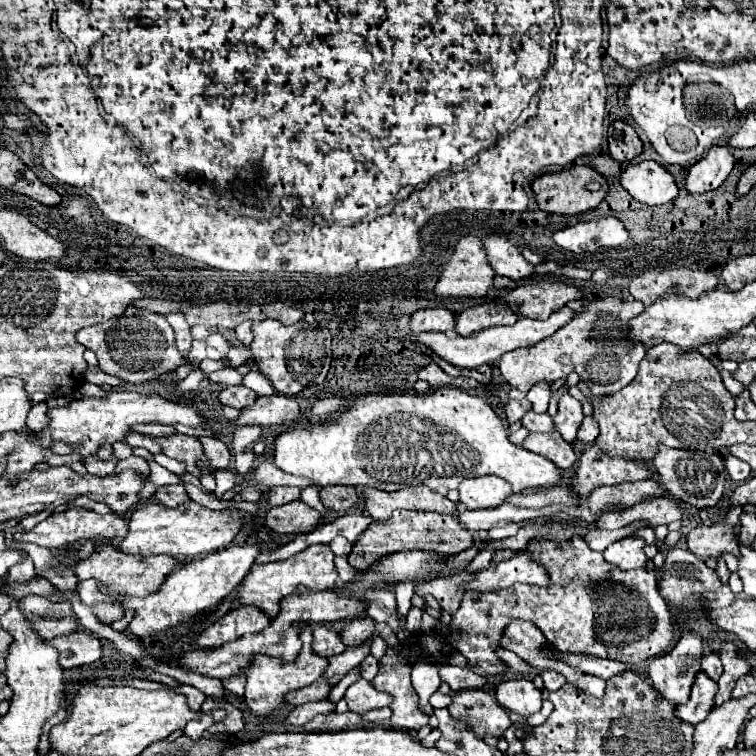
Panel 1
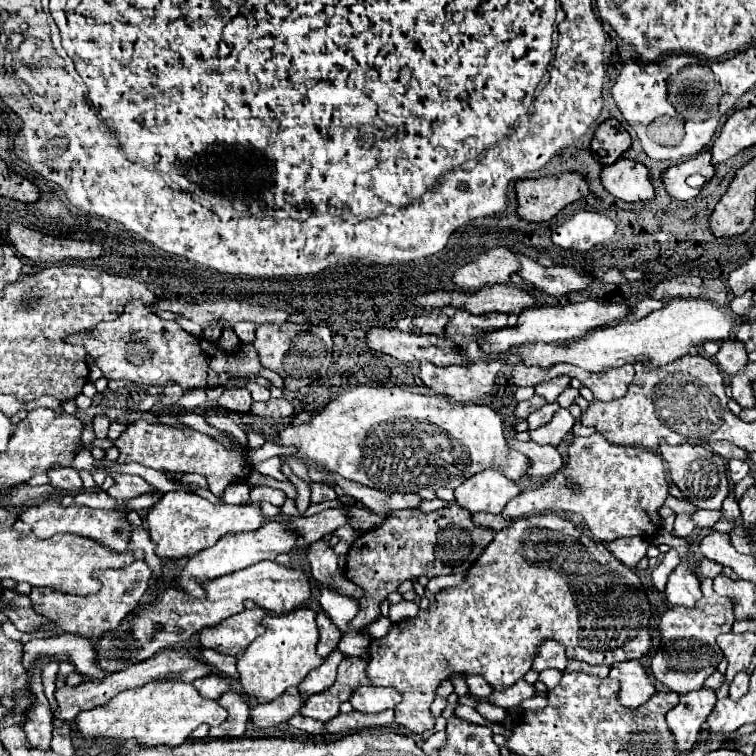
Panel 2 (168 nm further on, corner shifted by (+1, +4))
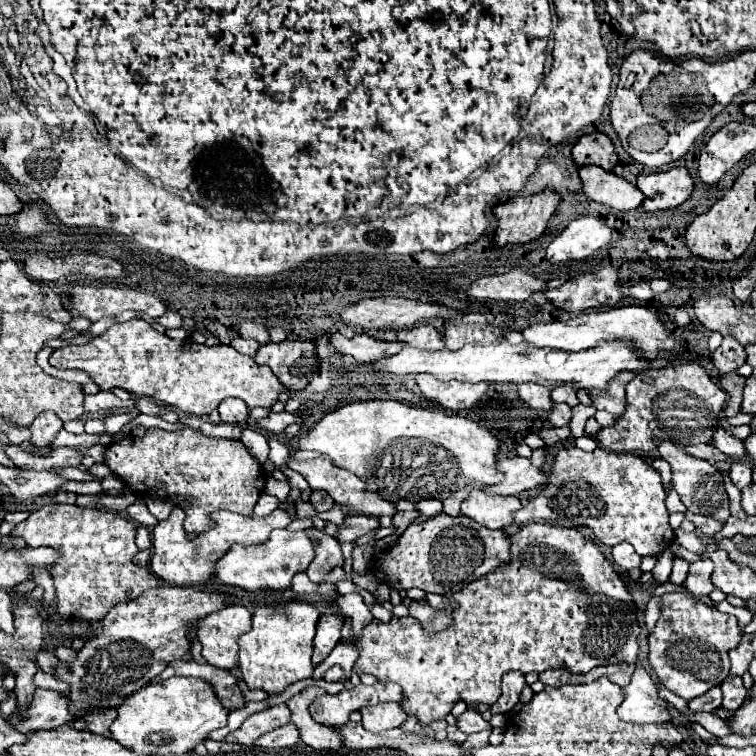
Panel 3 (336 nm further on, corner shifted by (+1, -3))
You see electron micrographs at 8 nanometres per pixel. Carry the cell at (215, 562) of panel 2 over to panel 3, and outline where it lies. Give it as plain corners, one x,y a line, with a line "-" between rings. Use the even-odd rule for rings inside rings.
273,529
271,537
265,543
259,543
253,547
241,547
235,543
223,555
223,559
217,561
213,579
217,583
241,587
245,591
259,591
259,589
279,591
279,589
287,589
291,585
293,575
297,571
305,571
309,567
309,563
313,561
313,557
315,557
313,543
305,531
291,533
287,529

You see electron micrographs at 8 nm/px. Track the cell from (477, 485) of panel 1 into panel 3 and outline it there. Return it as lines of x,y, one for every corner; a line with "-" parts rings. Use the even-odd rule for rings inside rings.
473,489
469,497
461,503
461,515
471,517
483,527
501,529
513,523
511,513
521,507
517,497
505,495
487,495
483,489

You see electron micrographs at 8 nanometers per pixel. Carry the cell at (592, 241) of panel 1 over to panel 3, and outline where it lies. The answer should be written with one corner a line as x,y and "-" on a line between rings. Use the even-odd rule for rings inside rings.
581,217
571,221
547,247
547,259
561,263
569,259
585,259
611,241
611,229
597,217

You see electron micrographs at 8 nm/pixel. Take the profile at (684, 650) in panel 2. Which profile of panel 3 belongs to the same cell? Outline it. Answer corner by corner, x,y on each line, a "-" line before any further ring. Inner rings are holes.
665,593
663,613
649,635
649,663
663,687
691,701
723,683
729,673
727,653
739,641
741,633
733,615
721,613
717,607
707,607
683,593

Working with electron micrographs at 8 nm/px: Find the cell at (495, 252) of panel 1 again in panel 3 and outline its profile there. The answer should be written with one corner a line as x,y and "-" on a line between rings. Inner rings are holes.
603,267
597,273
587,273
581,275
579,279
569,279
561,287
545,289
543,293
557,309
577,315
589,307
617,305
623,297
617,279
619,279
617,269

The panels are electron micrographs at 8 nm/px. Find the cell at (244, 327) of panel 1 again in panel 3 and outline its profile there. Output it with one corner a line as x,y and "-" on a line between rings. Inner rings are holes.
243,337
233,339
231,345
233,345
239,353
243,353
243,355
255,355
255,351
257,351
257,347
259,347
259,343
257,343
255,339
243,339

